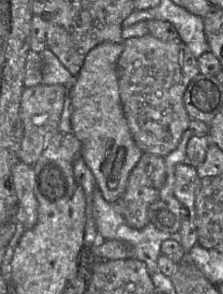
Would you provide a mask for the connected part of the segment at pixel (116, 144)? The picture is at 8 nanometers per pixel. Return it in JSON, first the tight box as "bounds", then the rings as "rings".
{"bounds":[68,42,143,203],"rings":[[[103,42],[91,49],[79,73],[74,77],[68,93],[71,133],[81,143],[80,157],[91,171],[96,188],[109,203],[114,203],[123,194],[128,176],[143,154],[132,138],[120,102],[116,63],[122,51],[122,42]]]}

